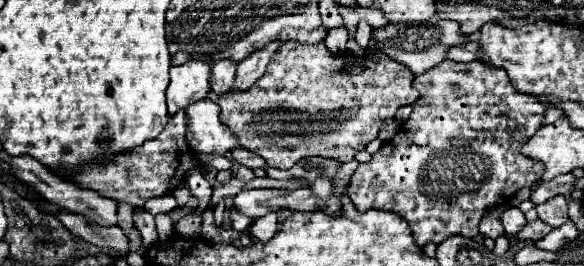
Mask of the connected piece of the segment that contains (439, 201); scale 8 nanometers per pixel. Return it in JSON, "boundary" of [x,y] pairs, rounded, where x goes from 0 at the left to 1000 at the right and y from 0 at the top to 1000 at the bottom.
{"boundary":[[[762,222],[745,259],[714,282],[707,327],[717,342],[717,372],[707,387],[704,440],[666,538],[656,538],[656,553],[639,575],[632,613],[611,628],[594,703],[594,741],[618,801],[659,786],[690,816],[721,936],[738,906],[752,921],[776,883],[810,898],[820,883],[820,831],[834,786],[861,771],[861,756],[875,748],[889,711],[926,673],[930,620],[889,583],[889,553],[899,538],[899,492],[920,492],[926,477],[933,395],[926,395],[916,357],[885,350],[868,305],[868,274],[834,259],[834,244],[820,244],[820,229],[779,237]]]}

